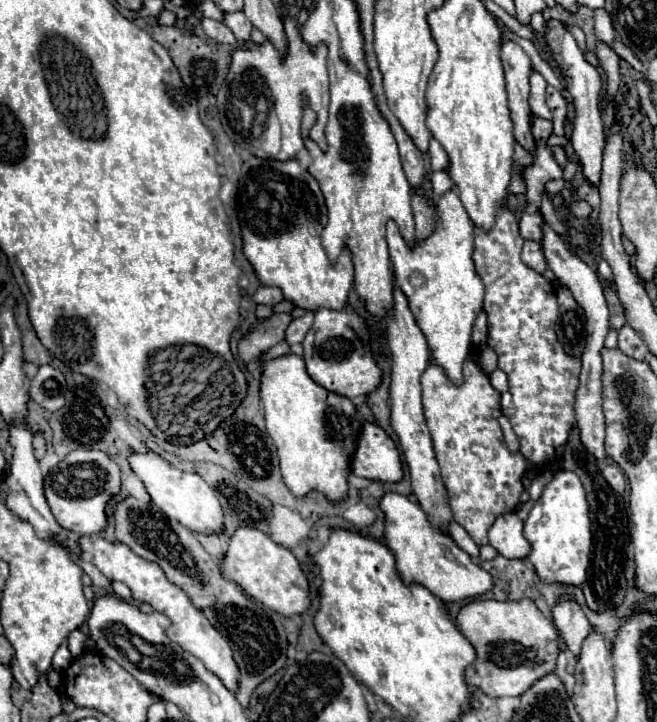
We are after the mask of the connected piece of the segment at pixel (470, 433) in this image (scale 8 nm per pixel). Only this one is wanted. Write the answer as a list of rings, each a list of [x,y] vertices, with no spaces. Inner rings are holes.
[[[472,348],[472,352],[468,354],[466,362],[464,362],[464,382],[460,386],[452,384],[444,370],[436,364],[436,360],[430,356],[428,368],[422,374],[422,406],[424,406],[424,416],[426,416],[426,424],[432,436],[432,444],[434,444],[434,452],[436,452],[436,460],[440,464],[440,474],[442,474],[442,482],[446,486],[448,492],[448,506],[454,514],[454,520],[458,520],[466,532],[474,538],[474,542],[478,546],[488,544],[488,528],[492,526],[492,522],[506,512],[514,512],[520,504],[520,494],[524,490],[522,486],[522,476],[524,472],[530,468],[528,460],[522,456],[522,452],[510,452],[504,444],[504,434],[502,428],[498,424],[498,418],[494,414],[502,414],[502,406],[500,406],[500,392],[492,388],[488,374],[478,366],[478,350]]]

